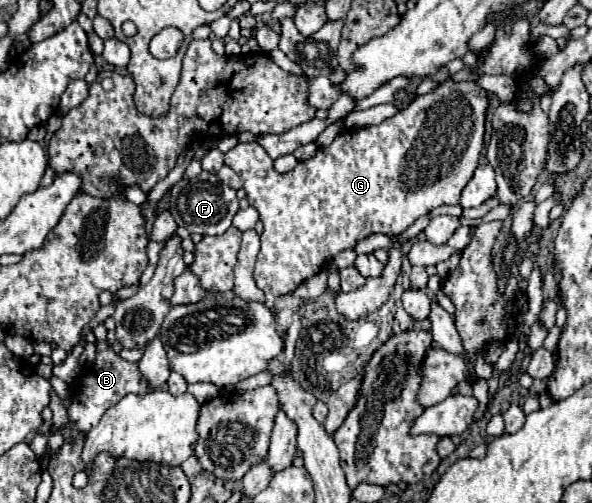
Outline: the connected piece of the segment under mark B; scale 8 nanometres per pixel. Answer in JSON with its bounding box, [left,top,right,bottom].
[67,342,153,432]

